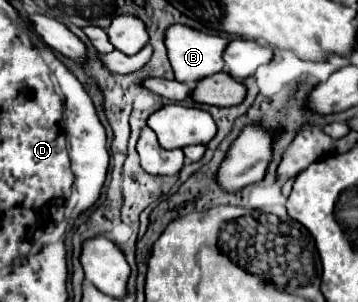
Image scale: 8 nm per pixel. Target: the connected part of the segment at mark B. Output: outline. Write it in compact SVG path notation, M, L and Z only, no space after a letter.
M173 24L165 30L165 48L167 48L169 62L173 66L175 80L179 80L183 84L189 84L191 88L195 88L201 78L225 70L223 52L225 52L227 44L229 44L229 38L209 36L209 34L203 34L199 30L189 28L185 24Z

